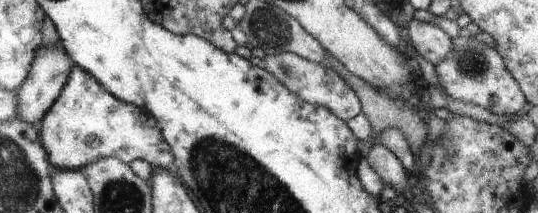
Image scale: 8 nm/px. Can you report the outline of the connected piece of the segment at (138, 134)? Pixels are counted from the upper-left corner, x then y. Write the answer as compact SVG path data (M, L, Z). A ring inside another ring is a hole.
M75 64L71 66L66 85L48 113L41 119L41 142L48 152L49 162L60 169L80 170L84 166L105 157L115 157L125 164L144 160L151 166L170 169L174 166L173 154L161 134L159 122L146 107L138 107L118 99L88 71Z

